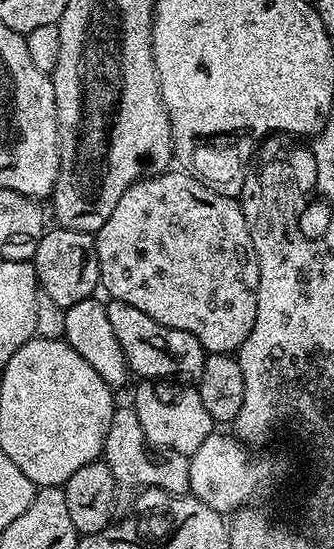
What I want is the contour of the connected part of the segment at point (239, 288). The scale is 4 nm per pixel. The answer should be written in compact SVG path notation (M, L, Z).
M169 169L162 175L149 175L140 179L122 193L118 205L114 205L114 213L106 217L106 225L95 232L96 252L100 266L100 287L105 291L108 299L126 301L126 305L134 305L134 309L146 313L146 317L154 317L158 325L166 325L170 329L182 329L194 337L204 346L205 352L213 355L227 355L239 352L242 341L250 337L250 329L254 329L254 317L258 313L258 257L254 253L254 241L250 241L250 229L246 225L246 217L242 213L236 199L227 199L224 195L214 193L208 188L207 182L201 181L191 173L180 169Z

